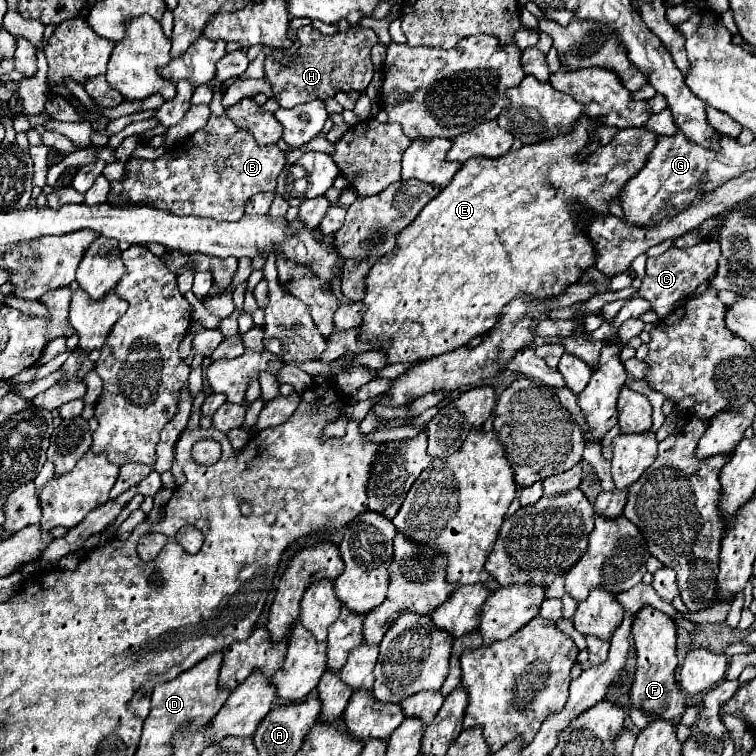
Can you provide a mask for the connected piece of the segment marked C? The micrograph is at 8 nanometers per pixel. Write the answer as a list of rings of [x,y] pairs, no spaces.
[[[702,241],[690,249],[672,247],[658,257],[650,257],[646,263],[646,275],[640,285],[640,297],[644,297],[658,313],[658,317],[664,319],[678,301],[692,295],[700,283],[706,283],[716,275],[716,263],[720,255],[721,250],[716,241]]]

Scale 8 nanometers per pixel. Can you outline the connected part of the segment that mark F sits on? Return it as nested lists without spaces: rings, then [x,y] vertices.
[[[644,607],[638,611],[632,623],[632,639],[636,645],[638,667],[634,673],[634,683],[630,689],[630,703],[636,709],[652,713],[652,719],[672,721],[676,727],[676,737],[680,741],[692,735],[692,729],[682,725],[682,715],[686,711],[686,699],[682,697],[680,687],[674,679],[674,669],[678,665],[676,659],[676,623],[666,613],[660,613],[652,607]]]

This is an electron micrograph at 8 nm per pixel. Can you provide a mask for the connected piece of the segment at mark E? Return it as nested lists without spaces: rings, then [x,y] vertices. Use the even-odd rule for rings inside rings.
[[[582,115],[580,121],[574,123],[572,131],[560,135],[560,137],[552,137],[548,141],[540,141],[540,143],[532,143],[532,145],[522,145],[518,151],[508,151],[506,155],[498,157],[498,159],[488,159],[482,155],[476,155],[472,159],[468,159],[462,169],[456,173],[456,177],[450,181],[448,187],[444,187],[440,191],[440,195],[436,199],[432,199],[416,217],[416,221],[404,229],[404,233],[400,233],[400,237],[396,239],[396,249],[390,255],[384,255],[382,259],[376,261],[376,265],[372,267],[368,279],[366,279],[366,297],[364,297],[364,305],[368,307],[364,313],[364,321],[360,327],[360,339],[370,337],[370,341],[374,345],[384,347],[382,351],[388,355],[390,363],[400,363],[400,361],[416,361],[416,359],[432,359],[438,357],[446,351],[454,351],[462,345],[466,345],[470,339],[484,335],[488,331],[494,329],[494,325],[498,323],[498,319],[502,317],[502,309],[516,297],[522,295],[530,295],[530,299],[534,297],[554,297],[558,293],[562,293],[568,285],[576,283],[582,273],[586,269],[590,269],[596,263],[596,249],[592,245],[592,241],[588,239],[588,235],[578,227],[578,219],[574,217],[574,205],[580,205],[580,209],[584,213],[592,213],[592,215],[606,215],[608,211],[608,203],[618,199],[622,193],[622,185],[624,181],[628,181],[630,177],[636,177],[636,173],[642,169],[642,165],[648,161],[650,151],[656,147],[656,139],[658,135],[648,131],[648,129],[620,129],[612,141],[604,147],[598,147],[596,151],[588,153],[586,157],[578,157],[584,147],[592,141],[590,133],[596,131],[600,125],[604,123],[604,119],[592,119],[588,115]]]

